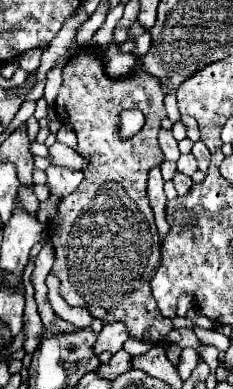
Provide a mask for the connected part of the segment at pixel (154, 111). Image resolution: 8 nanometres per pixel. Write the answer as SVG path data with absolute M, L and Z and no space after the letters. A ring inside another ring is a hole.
M88 51L84 55L72 57L66 63L66 67L62 69L62 79L64 81L56 97L56 115L64 125L74 129L78 141L76 151L88 161L88 167L82 169L84 179L78 189L60 201L56 217L46 225L50 243L56 253L52 275L60 279L58 291L70 307L86 307L92 317L104 323L124 323L132 339L158 343L174 329L174 325L170 319L160 315L156 299L150 293L150 279L156 275L162 259L162 243L146 195L146 181L148 171L164 161L164 153L158 147L156 139L160 121L162 117L166 117L164 91L160 89L160 83L156 83L156 77L144 73L144 69L138 69L132 79L110 79L104 73L102 61L98 57L92 57L92 53ZM124 109L138 109L146 115L146 125L138 135L130 139L120 137L120 111Z

